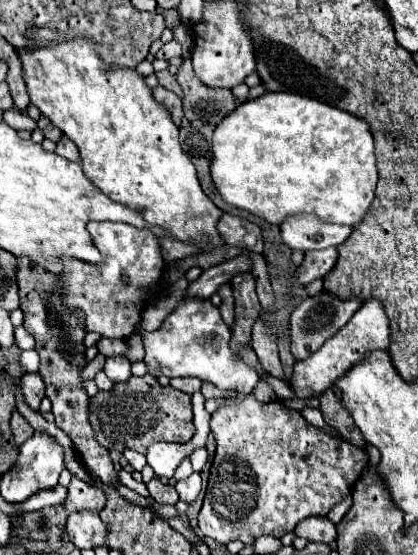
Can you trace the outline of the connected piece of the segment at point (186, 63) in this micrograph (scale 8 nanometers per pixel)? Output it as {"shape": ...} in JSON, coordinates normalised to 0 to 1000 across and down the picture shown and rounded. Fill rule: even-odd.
{"shape":[[[440,106],[431,117],[431,132],[421,135],[426,150],[440,160],[440,207],[450,218],[488,214],[507,225],[531,218],[545,204],[555,204],[579,182],[569,182],[550,160],[507,160],[488,157],[478,142],[469,142],[464,121],[455,106]]]}

